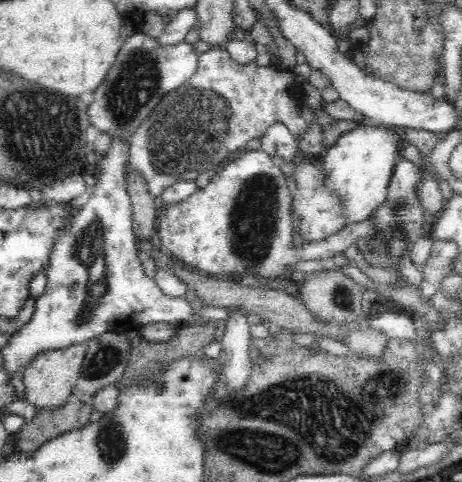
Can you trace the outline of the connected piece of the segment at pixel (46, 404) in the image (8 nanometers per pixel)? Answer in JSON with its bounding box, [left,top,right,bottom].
[23,343,85,410]

